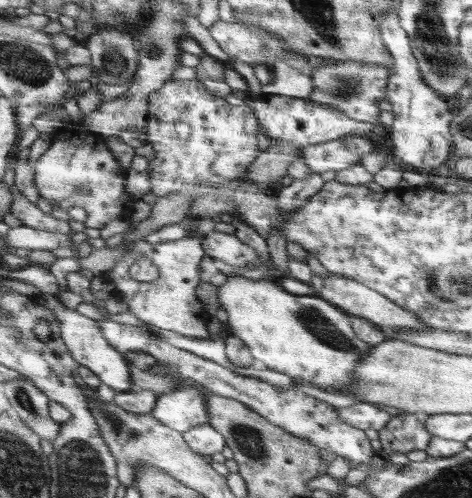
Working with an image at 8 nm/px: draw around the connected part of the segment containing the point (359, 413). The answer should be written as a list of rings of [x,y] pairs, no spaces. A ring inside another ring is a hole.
[[[367,402],[344,407],[344,409],[337,409],[337,407],[332,407],[332,409],[336,411],[336,417],[340,421],[344,421],[344,424],[363,430],[365,433],[368,429],[378,432],[382,427],[386,426],[386,423],[392,417],[390,413],[381,411]]]

